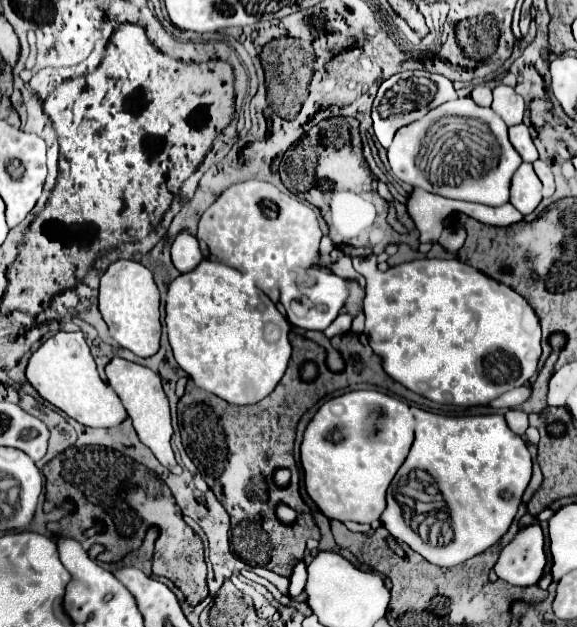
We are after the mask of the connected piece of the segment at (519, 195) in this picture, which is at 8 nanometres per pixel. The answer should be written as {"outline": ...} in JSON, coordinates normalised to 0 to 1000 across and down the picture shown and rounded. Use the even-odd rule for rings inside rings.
{"outline":[[[903,260],[886,285],[882,324],[906,343],[917,343],[938,324],[938,289],[920,260]]]}

